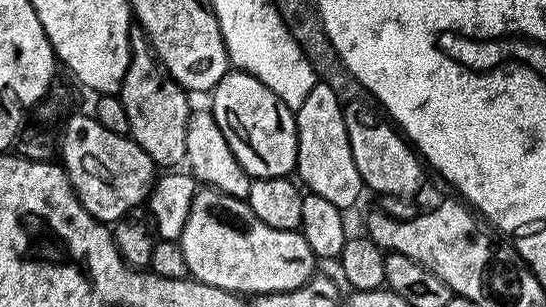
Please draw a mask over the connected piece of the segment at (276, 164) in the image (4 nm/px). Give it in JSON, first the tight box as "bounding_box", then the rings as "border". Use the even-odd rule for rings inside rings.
{"bounding_box":[209,70,297,178],"border":[[[228,70],[212,90],[209,109],[221,136],[229,140],[237,164],[250,178],[285,178],[297,164],[297,124],[294,113],[275,92],[256,77],[243,71]]]}

